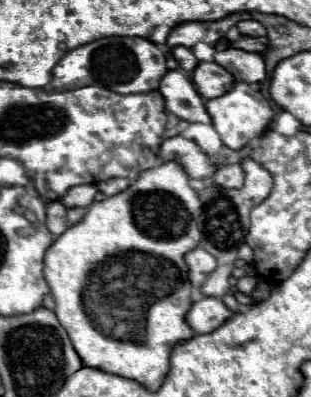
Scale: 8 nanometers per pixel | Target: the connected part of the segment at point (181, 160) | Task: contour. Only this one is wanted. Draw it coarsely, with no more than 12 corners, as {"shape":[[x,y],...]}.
{"shape":[[181,135],[165,139],[157,157],[179,163],[191,179],[217,169],[207,153]]}

